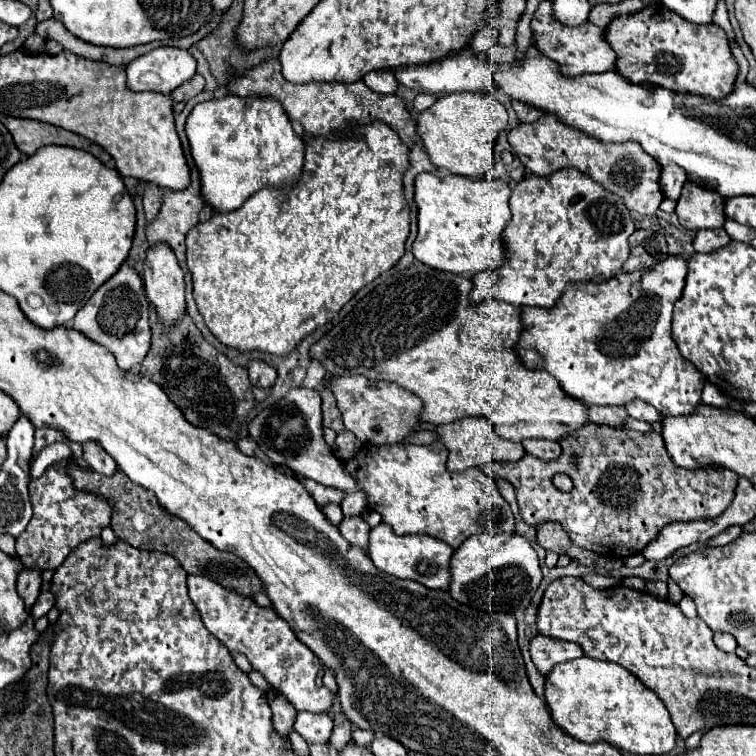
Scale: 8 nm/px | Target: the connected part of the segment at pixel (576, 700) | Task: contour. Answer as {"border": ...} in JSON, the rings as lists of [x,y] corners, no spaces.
{"border":[[[589,657],[559,663],[545,677],[545,701],[553,721],[583,743],[605,741],[635,755],[667,755],[675,749],[677,731],[663,701],[621,665]]]}

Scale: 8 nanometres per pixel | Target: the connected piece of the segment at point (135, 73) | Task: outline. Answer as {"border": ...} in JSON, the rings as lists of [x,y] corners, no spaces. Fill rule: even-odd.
{"border":[[[157,47],[127,65],[127,89],[171,95],[195,75],[195,59],[187,49]]]}

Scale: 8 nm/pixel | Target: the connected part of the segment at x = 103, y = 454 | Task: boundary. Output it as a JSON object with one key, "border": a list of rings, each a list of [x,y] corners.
{"border":[[[87,441],[83,443],[83,459],[87,461],[87,465],[103,475],[111,475],[117,469],[117,463],[107,455],[107,451],[95,443],[95,441]]]}

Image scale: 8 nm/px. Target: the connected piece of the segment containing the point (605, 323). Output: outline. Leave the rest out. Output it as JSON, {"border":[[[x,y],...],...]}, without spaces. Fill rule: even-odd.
{"border":[[[669,255],[659,265],[639,273],[617,273],[603,285],[567,285],[555,309],[521,309],[523,339],[519,357],[527,367],[547,367],[561,387],[589,405],[625,405],[639,397],[651,403],[661,415],[689,415],[701,403],[705,377],[683,359],[671,335],[671,315],[687,281],[687,257]]]}

